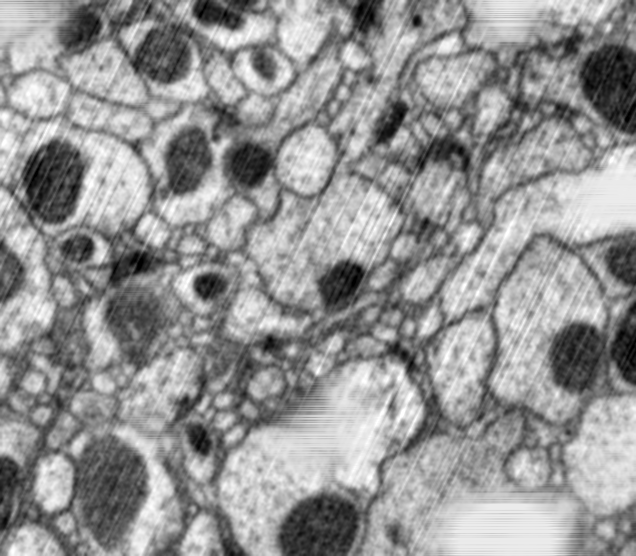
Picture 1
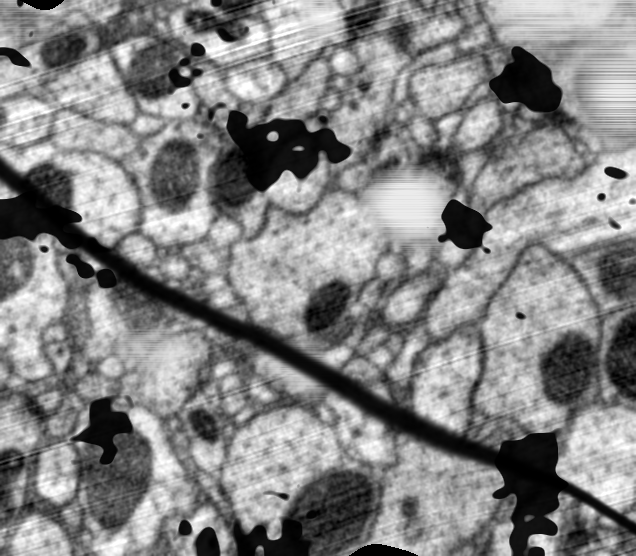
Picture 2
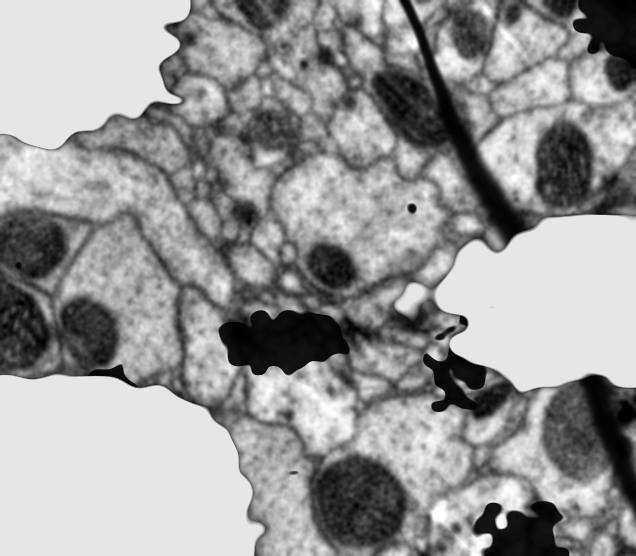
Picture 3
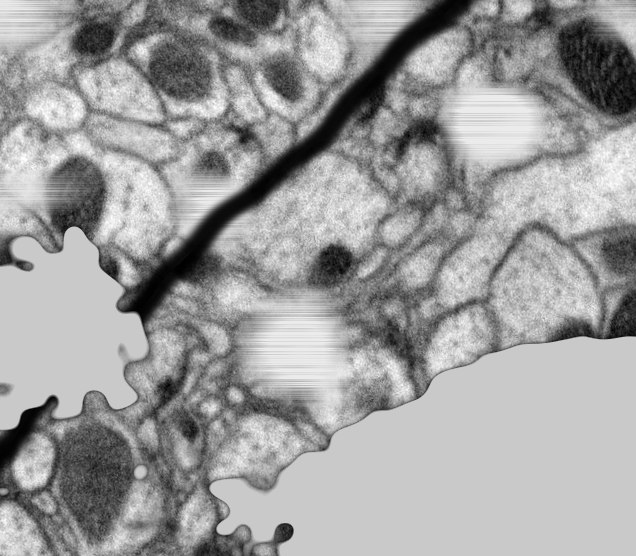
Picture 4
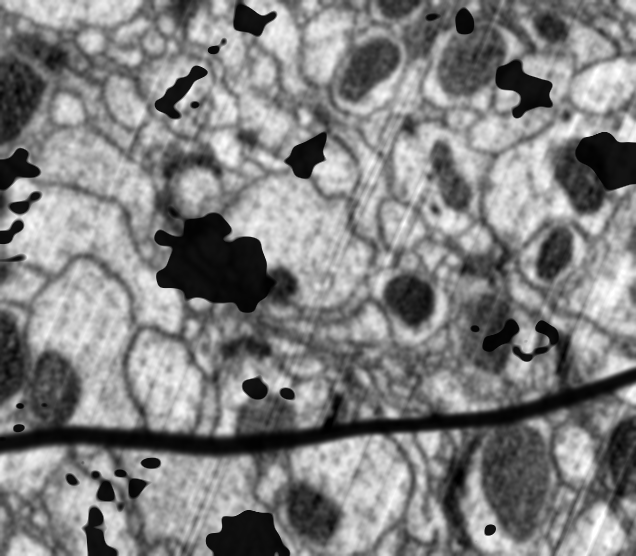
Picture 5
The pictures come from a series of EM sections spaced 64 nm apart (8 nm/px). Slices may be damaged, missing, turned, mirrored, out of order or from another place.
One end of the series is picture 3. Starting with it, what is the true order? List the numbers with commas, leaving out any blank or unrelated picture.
3, 2, 1, 4, 5

